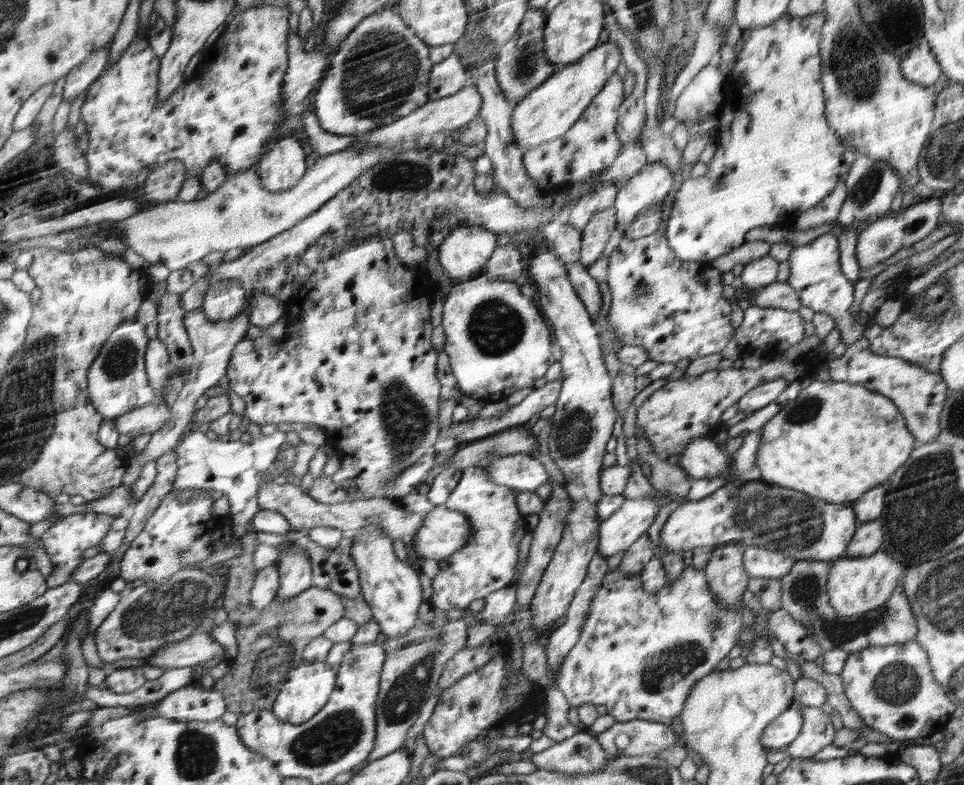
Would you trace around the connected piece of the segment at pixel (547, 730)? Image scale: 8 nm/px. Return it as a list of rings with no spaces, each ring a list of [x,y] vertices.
[[[550,682],[545,690],[546,696],[546,724],[541,730],[544,736],[554,739],[556,742],[566,740],[574,736],[576,726],[568,720],[570,705],[560,688],[556,688],[554,682]]]

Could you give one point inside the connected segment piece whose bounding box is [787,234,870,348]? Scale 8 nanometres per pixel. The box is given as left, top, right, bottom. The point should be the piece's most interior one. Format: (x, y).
(816, 274)

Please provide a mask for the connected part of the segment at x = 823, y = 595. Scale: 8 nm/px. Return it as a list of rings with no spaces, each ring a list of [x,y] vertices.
[[[796,561],[788,574],[779,579],[781,608],[786,610],[794,620],[814,630],[813,634],[822,648],[821,658],[835,648],[850,654],[868,647],[898,644],[916,638],[918,624],[902,590],[896,592],[896,596],[892,596],[892,604],[888,604],[888,608],[876,608],[876,611],[855,615],[852,620],[838,615],[836,609],[831,606],[827,592],[828,572],[831,571],[832,566],[832,562]]]

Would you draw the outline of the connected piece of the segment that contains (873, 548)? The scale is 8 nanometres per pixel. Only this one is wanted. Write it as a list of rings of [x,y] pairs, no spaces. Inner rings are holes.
[[[872,520],[862,524],[856,532],[855,539],[848,544],[845,558],[867,558],[881,549],[884,541],[882,522]]]

